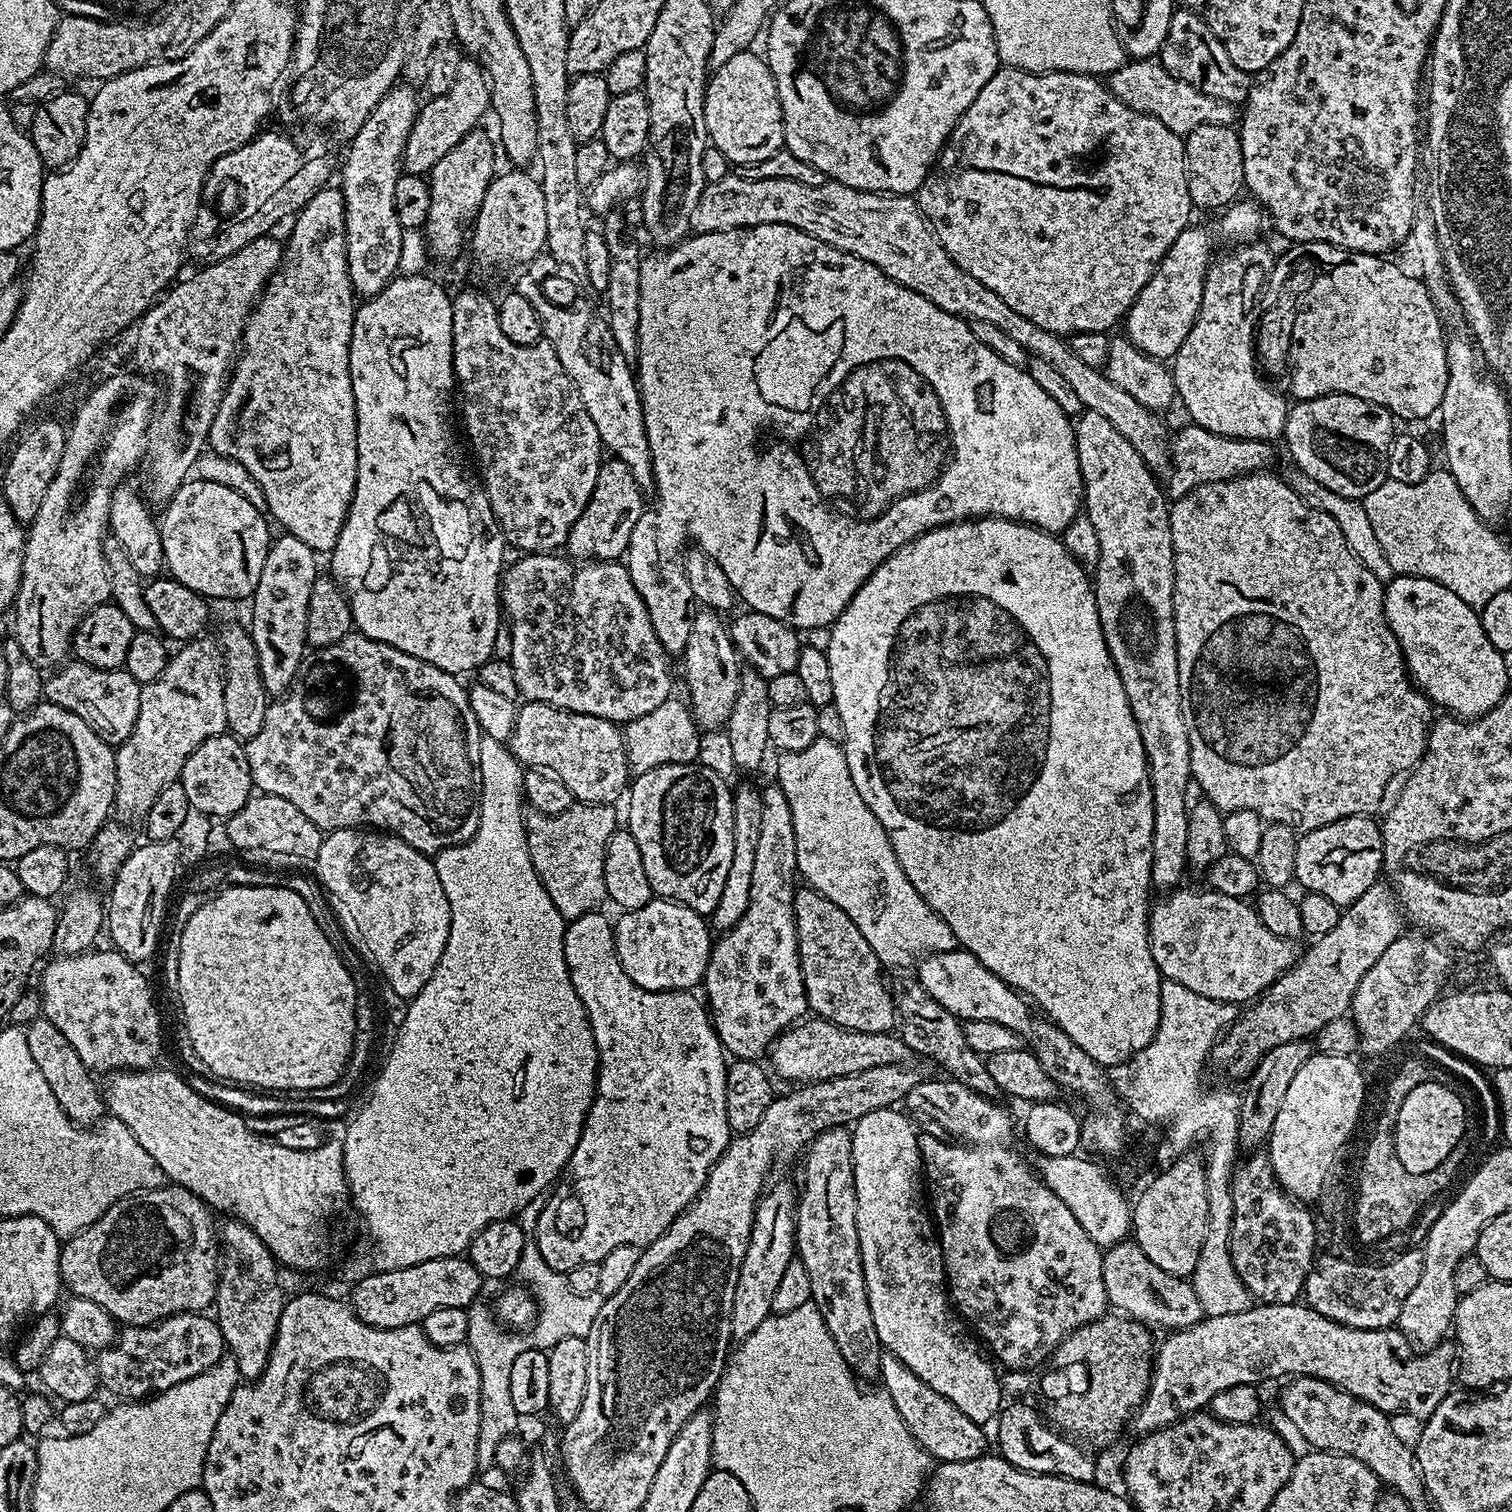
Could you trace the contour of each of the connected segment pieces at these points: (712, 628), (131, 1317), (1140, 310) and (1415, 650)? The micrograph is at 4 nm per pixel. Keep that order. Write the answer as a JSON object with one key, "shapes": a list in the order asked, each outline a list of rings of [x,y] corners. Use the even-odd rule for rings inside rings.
{"shapes":[[[[701,607],[692,617],[690,638],[686,638],[686,646],[682,653],[684,659],[684,680],[688,683],[687,703],[690,705],[693,719],[701,729],[723,729],[730,718],[730,710],[734,710],[734,698],[738,698],[738,682],[742,671],[742,660],[729,632],[729,625],[722,622],[721,613],[710,608]]],[[[169,1183],[167,1186],[149,1188],[142,1192],[134,1192],[123,1196],[114,1206],[110,1206],[98,1217],[89,1228],[83,1228],[77,1236],[71,1237],[60,1250],[60,1278],[65,1289],[72,1291],[73,1297],[81,1296],[90,1302],[98,1302],[102,1310],[111,1314],[112,1319],[124,1326],[139,1326],[141,1324],[158,1324],[168,1316],[179,1312],[204,1312],[213,1307],[216,1299],[216,1280],[220,1277],[220,1245],[218,1243],[218,1224],[212,1221],[213,1209],[190,1190],[179,1184]]],[[[1240,198],[1223,209],[1213,228],[1189,226],[1174,238],[1174,246],[1162,258],[1154,270],[1150,282],[1138,294],[1128,311],[1122,328],[1128,340],[1148,356],[1165,362],[1171,361],[1177,350],[1186,342],[1186,334],[1194,326],[1198,306],[1202,302],[1202,286],[1208,266],[1214,259],[1212,247],[1216,240],[1228,246],[1240,246],[1257,239],[1260,227],[1266,224],[1266,216],[1259,204],[1251,198]]],[[[1393,575],[1384,589],[1384,617],[1394,638],[1398,638],[1412,683],[1433,705],[1440,707],[1441,704],[1444,710],[1461,720],[1474,720],[1498,706],[1500,699],[1510,691],[1505,653],[1496,649],[1486,636],[1480,612],[1462,602],[1462,598],[1454,594],[1454,590],[1430,578]]]]}

